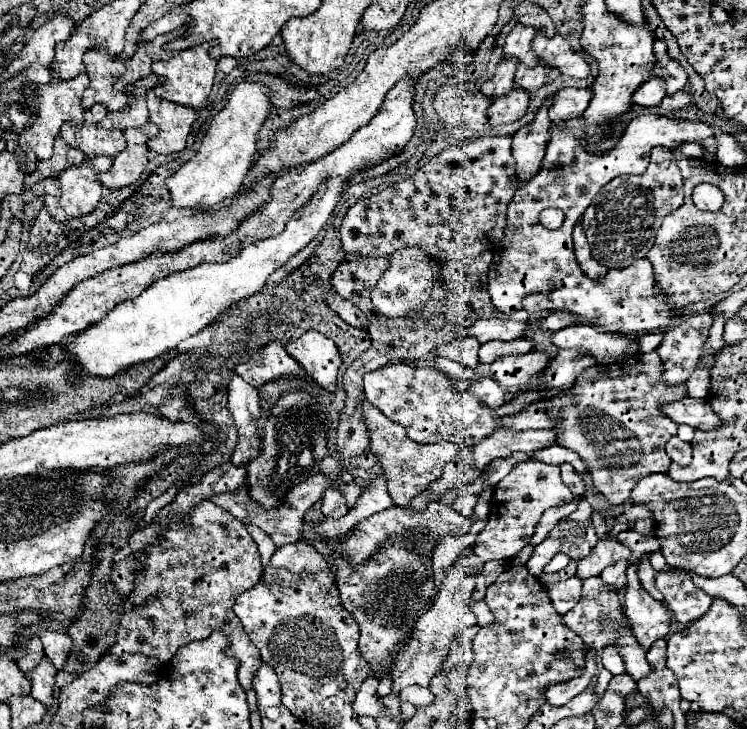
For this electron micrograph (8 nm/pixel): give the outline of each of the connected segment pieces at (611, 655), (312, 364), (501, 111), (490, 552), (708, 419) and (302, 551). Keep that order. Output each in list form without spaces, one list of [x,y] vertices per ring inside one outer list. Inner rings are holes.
[[[608,645],[606,649],[602,649],[602,665],[612,673],[612,675],[618,675],[618,673],[624,673],[624,665],[622,665],[622,657],[618,655],[618,649],[616,645]]]
[[[306,331],[302,337],[294,339],[294,343],[286,345],[286,351],[308,371],[314,381],[318,381],[324,389],[336,389],[336,375],[342,363],[340,353],[326,335],[318,331]]]
[[[512,87],[508,93],[494,97],[494,101],[488,107],[488,119],[490,125],[502,125],[502,123],[512,123],[520,119],[526,113],[530,95],[526,89],[516,89]]]
[[[526,461],[514,465],[512,471],[494,485],[494,503],[486,527],[478,533],[476,555],[482,561],[508,559],[514,557],[524,545],[530,543],[534,527],[538,525],[542,513],[550,507],[560,507],[572,501],[572,491],[562,483],[560,469],[542,461]]]
[[[684,397],[682,401],[672,401],[666,405],[660,405],[660,409],[674,423],[686,423],[694,429],[714,429],[720,425],[718,415],[710,409],[706,399]]]
[[[296,541],[296,543],[288,543],[288,545],[278,547],[270,559],[270,565],[290,569],[292,573],[300,573],[300,571],[314,573],[318,569],[326,569],[328,559],[322,557],[312,545],[308,545],[304,541]]]

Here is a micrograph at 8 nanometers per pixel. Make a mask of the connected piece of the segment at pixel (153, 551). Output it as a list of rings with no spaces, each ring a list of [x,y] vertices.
[[[210,501],[194,505],[188,521],[168,521],[166,527],[156,543],[140,551],[142,567],[134,571],[134,589],[124,603],[116,643],[110,645],[108,653],[144,653],[168,663],[178,647],[194,639],[206,639],[212,631],[222,631],[230,643],[226,655],[240,661],[240,685],[250,689],[260,653],[250,643],[232,607],[236,597],[258,585],[262,575],[254,539],[242,521]]]

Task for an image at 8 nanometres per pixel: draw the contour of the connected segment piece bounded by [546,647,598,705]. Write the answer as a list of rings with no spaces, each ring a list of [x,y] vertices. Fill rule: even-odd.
[[[590,649],[586,651],[586,665],[584,665],[584,671],[582,671],[582,677],[574,677],[566,683],[560,683],[560,685],[552,685],[550,689],[546,689],[546,701],[552,703],[552,705],[564,705],[568,703],[574,695],[582,693],[590,683],[592,683],[592,677],[596,675],[598,667],[596,667],[596,649]]]

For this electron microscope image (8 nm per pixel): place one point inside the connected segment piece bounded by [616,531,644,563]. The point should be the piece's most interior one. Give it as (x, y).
(634, 540)

